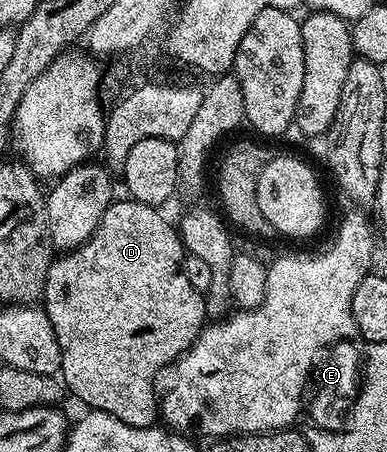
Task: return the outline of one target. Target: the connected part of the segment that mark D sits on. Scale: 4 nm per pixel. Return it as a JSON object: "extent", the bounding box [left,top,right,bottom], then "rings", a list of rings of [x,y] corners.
{"extent":[43,199,207,429],"rings":[[[132,199],[124,200],[114,200],[113,204],[107,207],[107,211],[103,211],[103,219],[99,219],[99,227],[95,227],[91,239],[86,241],[80,249],[62,252],[49,264],[43,294],[43,308],[51,319],[51,327],[55,331],[55,339],[59,343],[59,351],[61,352],[59,377],[64,388],[70,394],[73,392],[89,409],[98,409],[107,415],[115,415],[115,419],[119,419],[136,429],[147,429],[159,417],[159,393],[158,390],[153,390],[153,384],[156,383],[160,373],[162,376],[173,362],[179,360],[191,348],[197,336],[205,328],[207,324],[205,298],[199,291],[195,291],[195,287],[191,287],[187,275],[183,275],[183,259],[187,254],[185,245],[181,241],[180,232],[175,228],[174,222],[172,225],[161,214],[164,212],[160,208],[144,205]]]}

